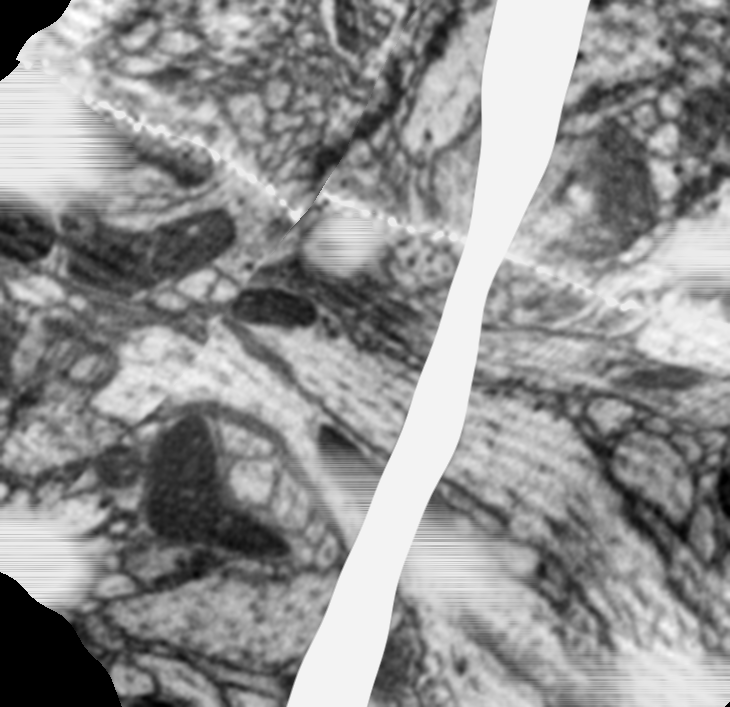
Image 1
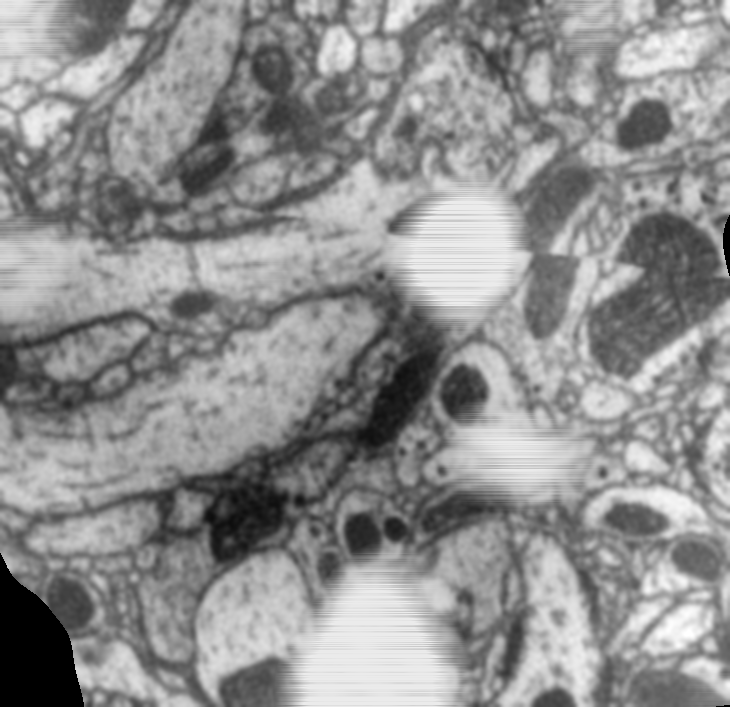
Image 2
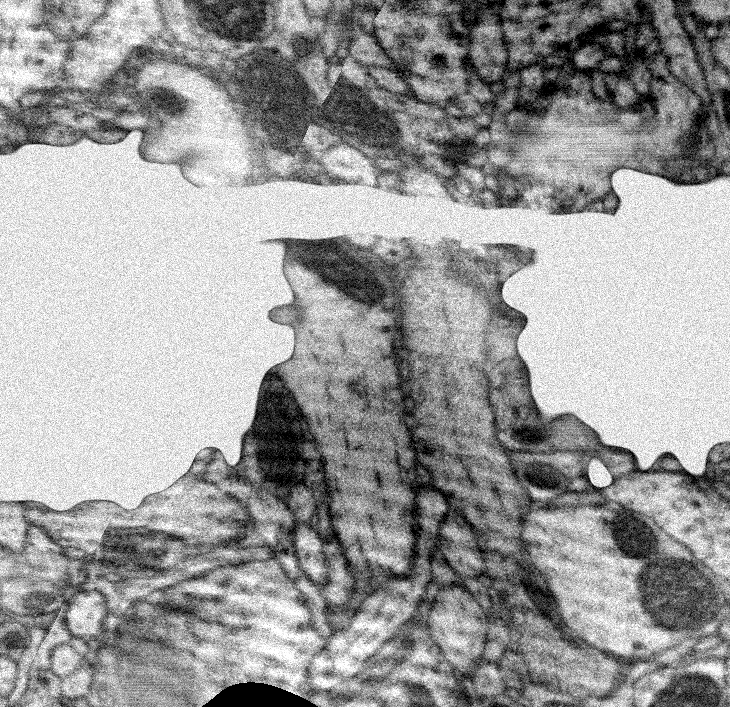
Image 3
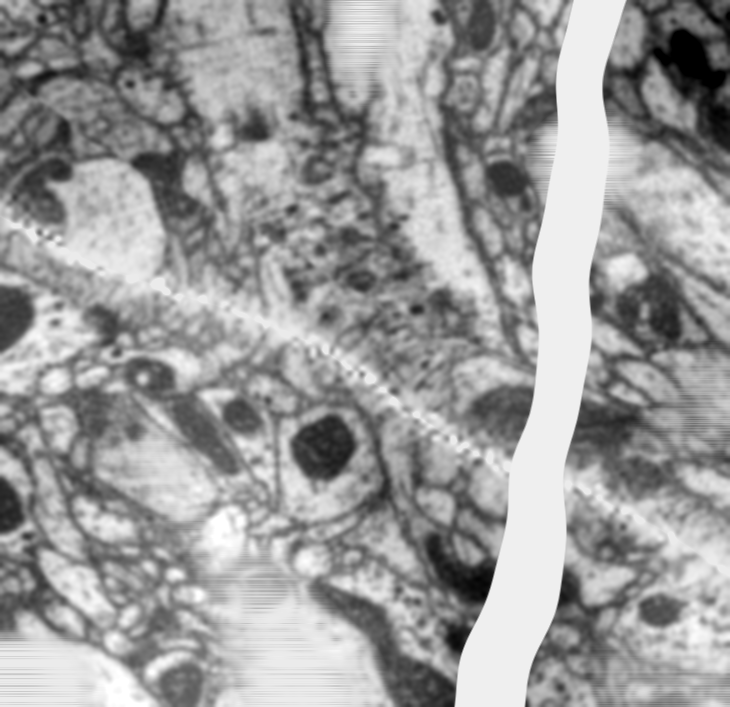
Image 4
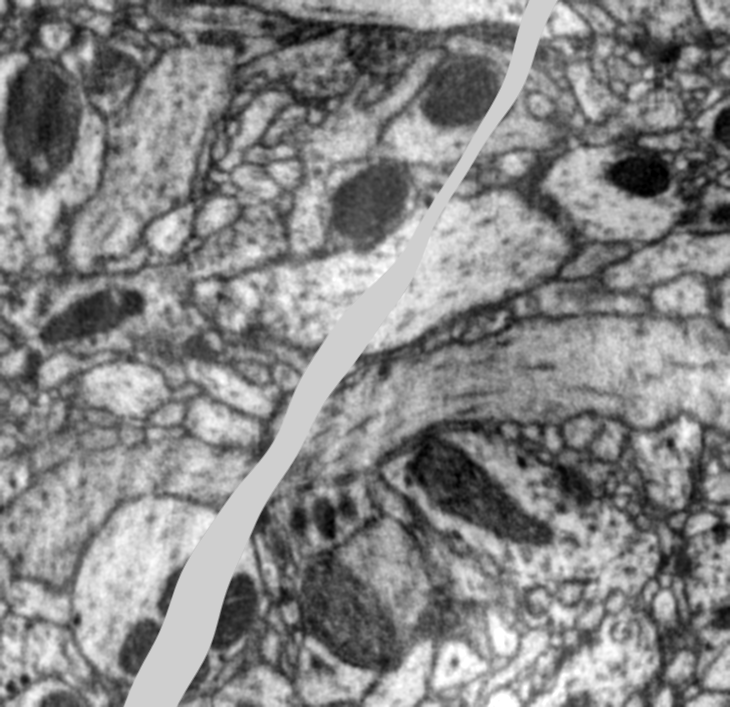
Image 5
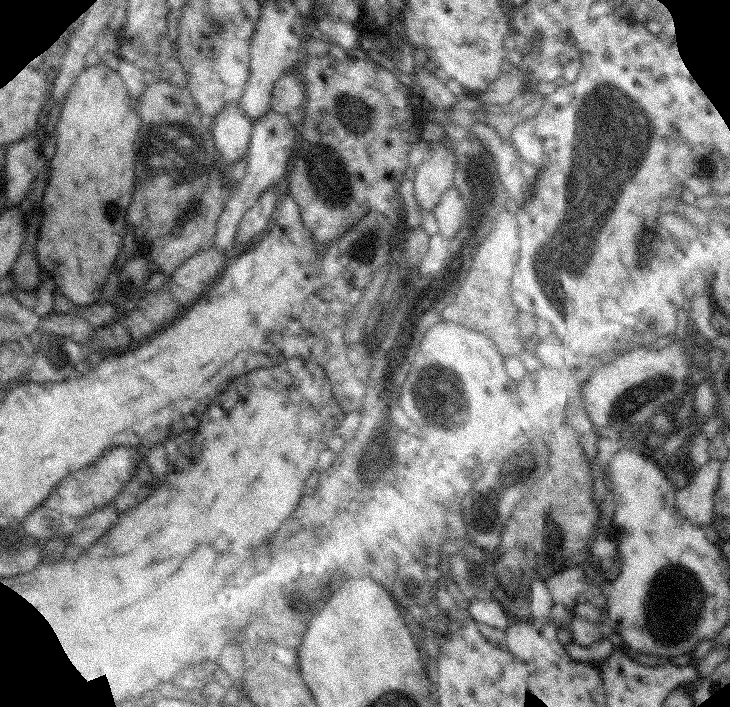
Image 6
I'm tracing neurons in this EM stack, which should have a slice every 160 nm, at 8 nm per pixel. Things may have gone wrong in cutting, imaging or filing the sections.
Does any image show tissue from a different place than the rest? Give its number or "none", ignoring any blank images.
none

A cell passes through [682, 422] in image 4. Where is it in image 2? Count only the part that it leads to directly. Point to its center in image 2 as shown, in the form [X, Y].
[380, 55]

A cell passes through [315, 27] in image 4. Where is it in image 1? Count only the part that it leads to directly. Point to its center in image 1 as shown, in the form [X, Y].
[518, 560]

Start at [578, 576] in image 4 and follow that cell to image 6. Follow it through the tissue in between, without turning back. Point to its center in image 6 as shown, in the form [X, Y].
[437, 95]

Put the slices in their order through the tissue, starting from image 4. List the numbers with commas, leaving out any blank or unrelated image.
4, 6, 2, 1, 3, 5

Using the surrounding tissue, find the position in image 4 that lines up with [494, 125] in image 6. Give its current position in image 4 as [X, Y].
[586, 619]

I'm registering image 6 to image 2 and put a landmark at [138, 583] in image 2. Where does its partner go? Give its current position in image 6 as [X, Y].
[237, 671]

